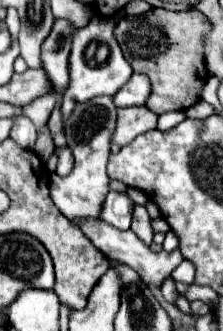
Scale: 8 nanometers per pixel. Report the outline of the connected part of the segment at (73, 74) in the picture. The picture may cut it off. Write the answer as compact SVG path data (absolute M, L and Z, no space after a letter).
M92 18L90 26L72 32L72 54L70 54L70 84L62 98L62 116L74 110L76 104L86 102L94 96L114 96L132 76L130 64L124 60L118 42L114 42L114 20Z

